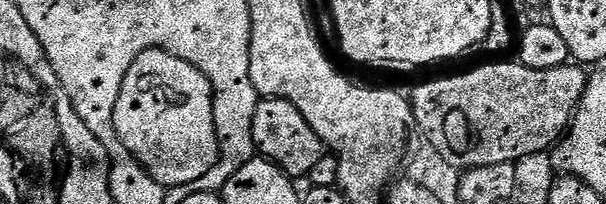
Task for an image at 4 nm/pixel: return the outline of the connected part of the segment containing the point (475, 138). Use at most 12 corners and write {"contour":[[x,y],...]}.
{"contour":[[504,60],[410,93],[458,170],[565,136],[589,74]]}

